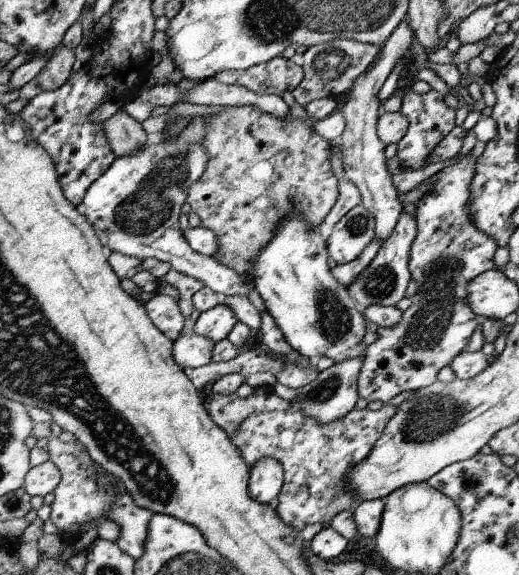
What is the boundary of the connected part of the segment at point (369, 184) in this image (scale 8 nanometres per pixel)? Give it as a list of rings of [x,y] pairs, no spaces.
[[[405,18],[380,47],[375,64],[367,70],[367,73],[361,74],[351,86],[351,90],[346,94],[348,99],[340,111],[345,120],[344,130],[339,138],[344,178],[347,178],[351,184],[355,184],[360,195],[361,205],[373,216],[374,238],[381,240],[381,243],[385,242],[387,236],[393,232],[403,210],[401,203],[398,202],[397,190],[393,187],[389,172],[387,172],[384,156],[385,145],[376,136],[376,121],[380,116],[377,92],[395,64],[405,60],[404,54],[407,50],[410,52],[412,37],[413,30]]]

